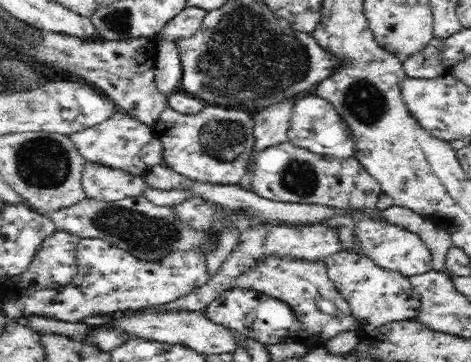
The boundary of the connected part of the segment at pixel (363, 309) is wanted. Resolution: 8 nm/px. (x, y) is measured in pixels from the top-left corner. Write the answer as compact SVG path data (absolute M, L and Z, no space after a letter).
M342 249L323 259L323 262L326 264L328 277L348 299L362 331L370 332L386 323L417 318L419 295L402 272L380 267L368 255L360 256Z

